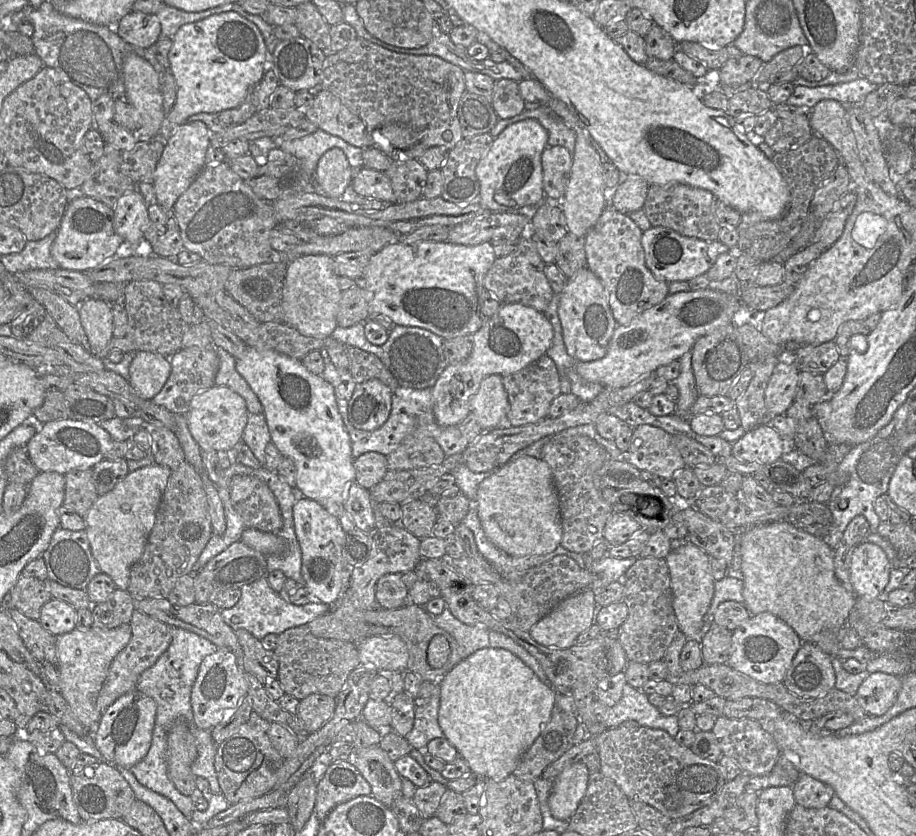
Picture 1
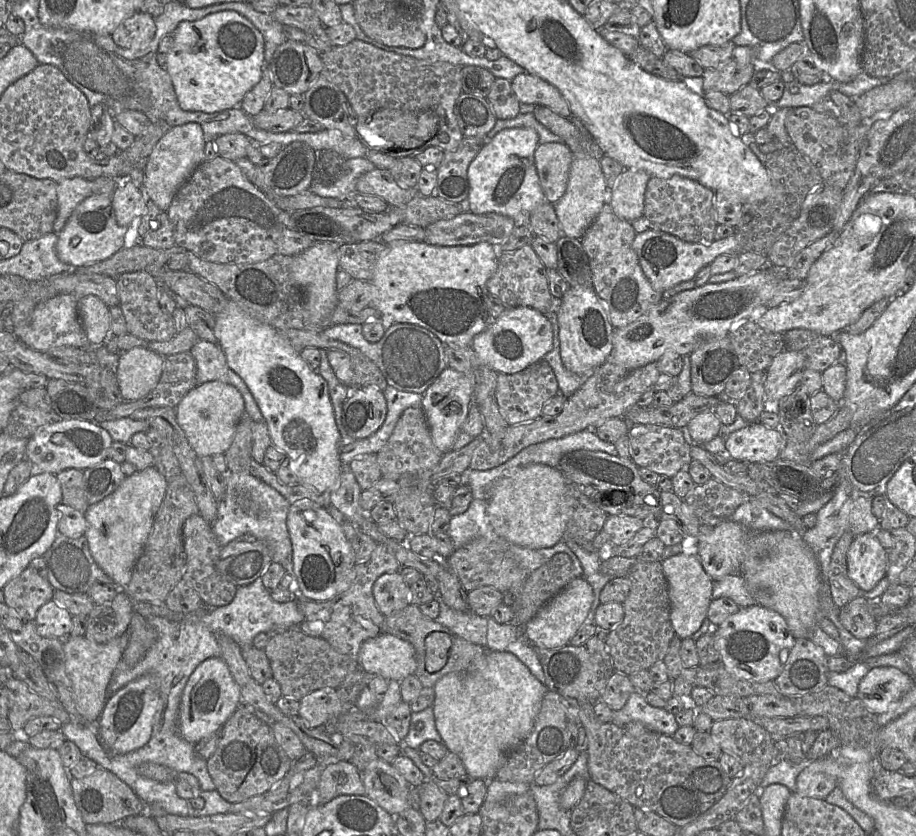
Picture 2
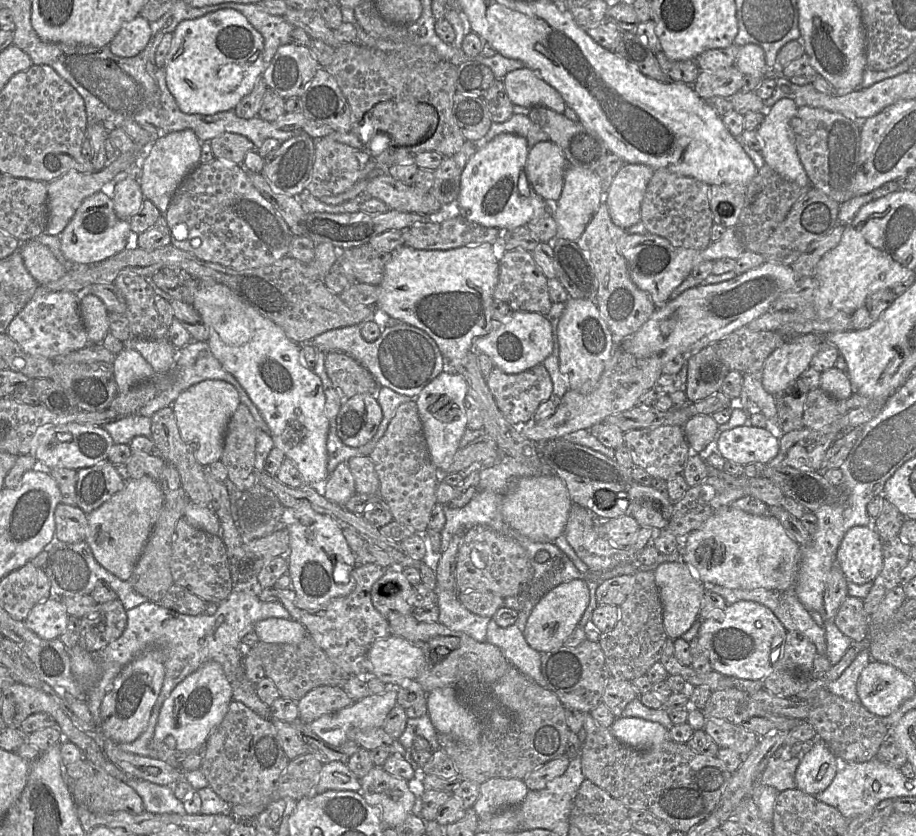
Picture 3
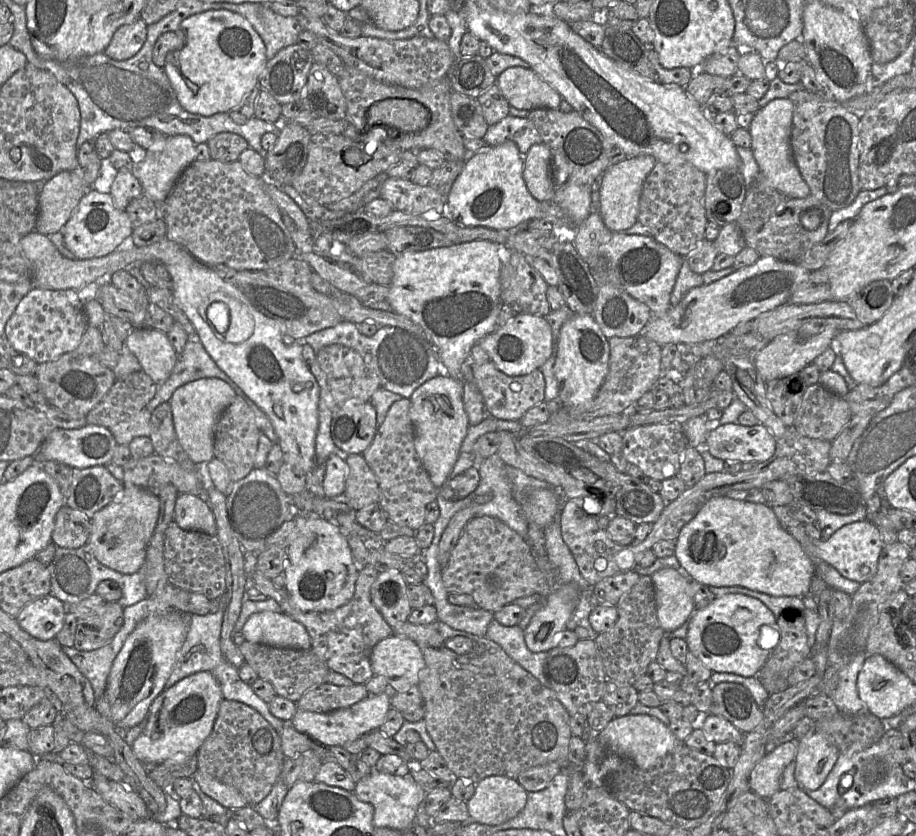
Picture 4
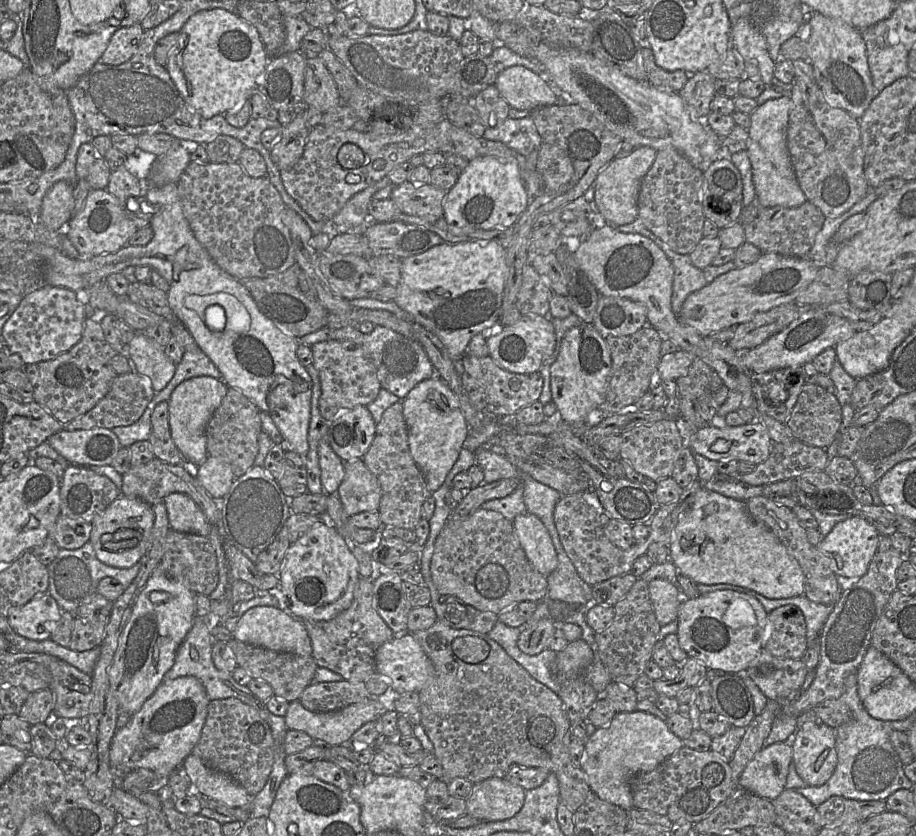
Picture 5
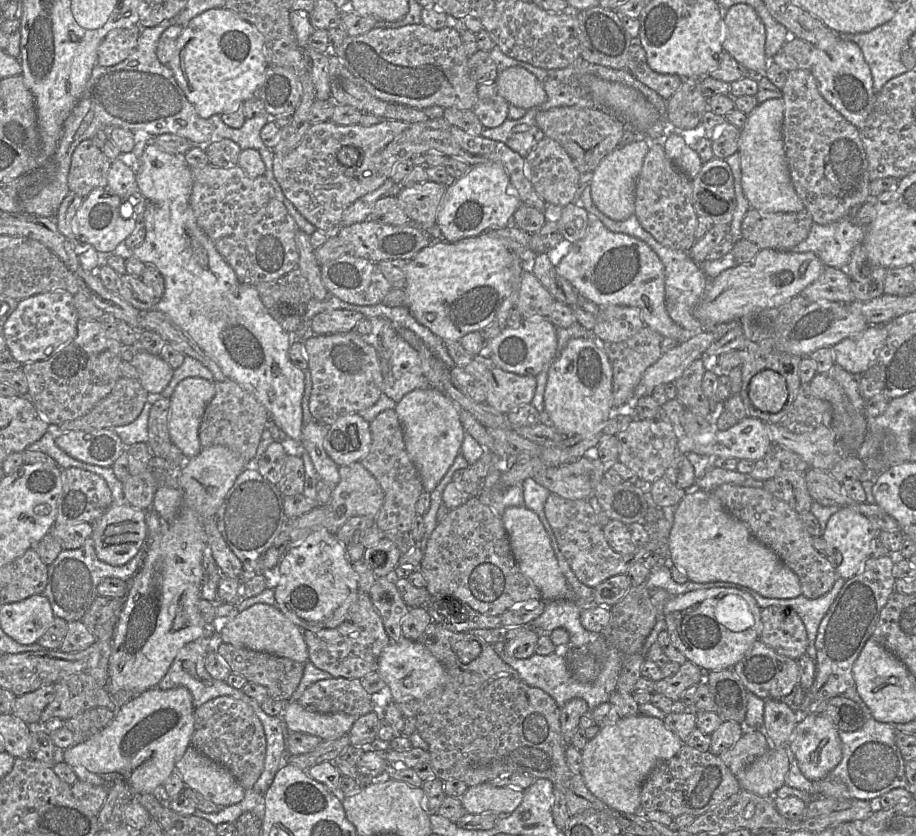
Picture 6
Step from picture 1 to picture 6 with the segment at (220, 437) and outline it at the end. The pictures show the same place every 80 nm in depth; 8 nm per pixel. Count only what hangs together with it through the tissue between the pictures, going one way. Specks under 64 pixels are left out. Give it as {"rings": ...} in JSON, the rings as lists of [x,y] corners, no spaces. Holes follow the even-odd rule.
{"rings":[[[188,377],[176,386],[170,397],[169,435],[172,443],[187,459],[197,456],[202,450],[199,427],[205,409],[214,395],[213,381]]]}

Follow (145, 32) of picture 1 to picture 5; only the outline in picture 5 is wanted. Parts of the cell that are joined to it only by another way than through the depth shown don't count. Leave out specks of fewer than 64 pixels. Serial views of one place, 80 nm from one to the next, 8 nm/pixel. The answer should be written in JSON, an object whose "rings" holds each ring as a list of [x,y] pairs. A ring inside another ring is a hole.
{"rings":[[[140,23],[118,29],[99,61],[109,65],[120,65],[132,58],[141,44],[144,29]]]}

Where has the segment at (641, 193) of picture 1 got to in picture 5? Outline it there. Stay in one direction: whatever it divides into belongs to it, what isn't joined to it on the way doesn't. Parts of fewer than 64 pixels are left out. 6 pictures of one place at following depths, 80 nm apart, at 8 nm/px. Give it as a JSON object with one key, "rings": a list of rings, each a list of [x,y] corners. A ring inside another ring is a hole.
{"rings":[[[638,146],[621,158],[611,160],[594,181],[594,203],[599,213],[613,226],[626,225],[638,217],[638,193],[644,176],[651,168],[657,150],[649,146]]]}

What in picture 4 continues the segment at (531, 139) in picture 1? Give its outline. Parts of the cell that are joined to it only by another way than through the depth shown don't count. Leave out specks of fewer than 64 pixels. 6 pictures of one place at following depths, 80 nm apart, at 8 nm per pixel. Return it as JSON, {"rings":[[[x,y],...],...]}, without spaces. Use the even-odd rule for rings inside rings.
{"rings":[[[505,141],[496,146],[486,146],[472,155],[464,165],[460,175],[452,185],[447,197],[447,204],[452,213],[452,221],[464,227],[487,227],[490,229],[525,228],[525,225],[536,218],[545,218],[553,225],[569,225],[564,210],[553,201],[538,201],[528,191],[523,179],[523,155],[512,141]]]}

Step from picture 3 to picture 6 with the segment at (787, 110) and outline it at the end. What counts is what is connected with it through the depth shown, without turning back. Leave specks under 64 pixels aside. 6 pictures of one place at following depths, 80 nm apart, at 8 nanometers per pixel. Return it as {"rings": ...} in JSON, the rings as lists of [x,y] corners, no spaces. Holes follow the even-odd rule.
{"rings":[[[769,99],[758,104],[748,115],[739,139],[741,185],[750,207],[762,212],[799,212],[804,203],[795,191],[789,174],[782,137],[784,102]]]}

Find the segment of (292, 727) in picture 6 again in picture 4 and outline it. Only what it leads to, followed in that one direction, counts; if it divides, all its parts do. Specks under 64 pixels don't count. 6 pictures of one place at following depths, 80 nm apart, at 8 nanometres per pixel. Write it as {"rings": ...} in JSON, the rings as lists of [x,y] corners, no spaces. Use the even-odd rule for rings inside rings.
{"rings":[[[384,692],[378,695],[369,695],[347,708],[333,712],[316,713],[297,709],[290,724],[313,740],[330,746],[342,746],[374,730],[379,730],[390,708],[391,698]]]}

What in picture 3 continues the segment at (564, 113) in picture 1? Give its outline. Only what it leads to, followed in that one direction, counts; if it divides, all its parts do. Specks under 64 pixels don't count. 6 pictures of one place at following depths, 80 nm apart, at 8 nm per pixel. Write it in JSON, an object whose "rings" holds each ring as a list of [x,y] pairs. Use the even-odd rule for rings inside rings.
{"rings":[[[567,166],[553,217],[558,237],[576,241],[600,205],[601,180],[595,171]]]}

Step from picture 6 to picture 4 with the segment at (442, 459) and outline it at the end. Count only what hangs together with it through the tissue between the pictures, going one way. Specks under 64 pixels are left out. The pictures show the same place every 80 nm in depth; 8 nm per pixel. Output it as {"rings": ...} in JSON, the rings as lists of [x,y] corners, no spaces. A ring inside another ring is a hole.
{"rings":[[[436,376],[419,386],[410,397],[409,417],[414,427],[416,453],[435,487],[441,488],[460,454],[469,421],[463,404],[463,383],[450,376]]]}

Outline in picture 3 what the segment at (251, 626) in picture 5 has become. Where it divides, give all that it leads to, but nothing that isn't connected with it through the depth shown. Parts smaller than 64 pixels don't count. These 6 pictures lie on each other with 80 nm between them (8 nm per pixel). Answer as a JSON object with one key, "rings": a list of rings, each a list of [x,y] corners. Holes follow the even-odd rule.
{"rings":[[[268,618],[259,621],[253,632],[261,642],[278,644],[296,644],[308,635],[301,623],[283,618]]]}

